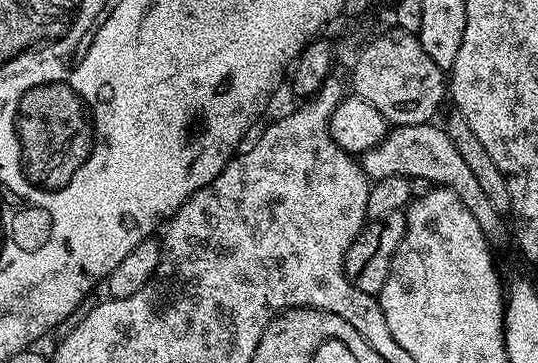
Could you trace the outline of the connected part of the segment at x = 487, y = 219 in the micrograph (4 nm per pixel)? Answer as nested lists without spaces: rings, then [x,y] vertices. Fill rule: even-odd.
[[[430,122],[424,124],[408,124],[407,126],[395,126],[387,129],[384,140],[376,144],[367,154],[361,155],[362,170],[366,177],[379,182],[388,176],[400,176],[401,178],[423,178],[435,187],[445,188],[456,192],[460,200],[464,200],[464,208],[472,212],[476,224],[480,224],[480,232],[484,232],[487,242],[497,244],[508,238],[508,222],[500,212],[488,201],[479,182],[476,181],[472,168],[468,168],[467,162],[460,157],[460,151],[456,144],[446,135],[441,125],[434,126]]]

